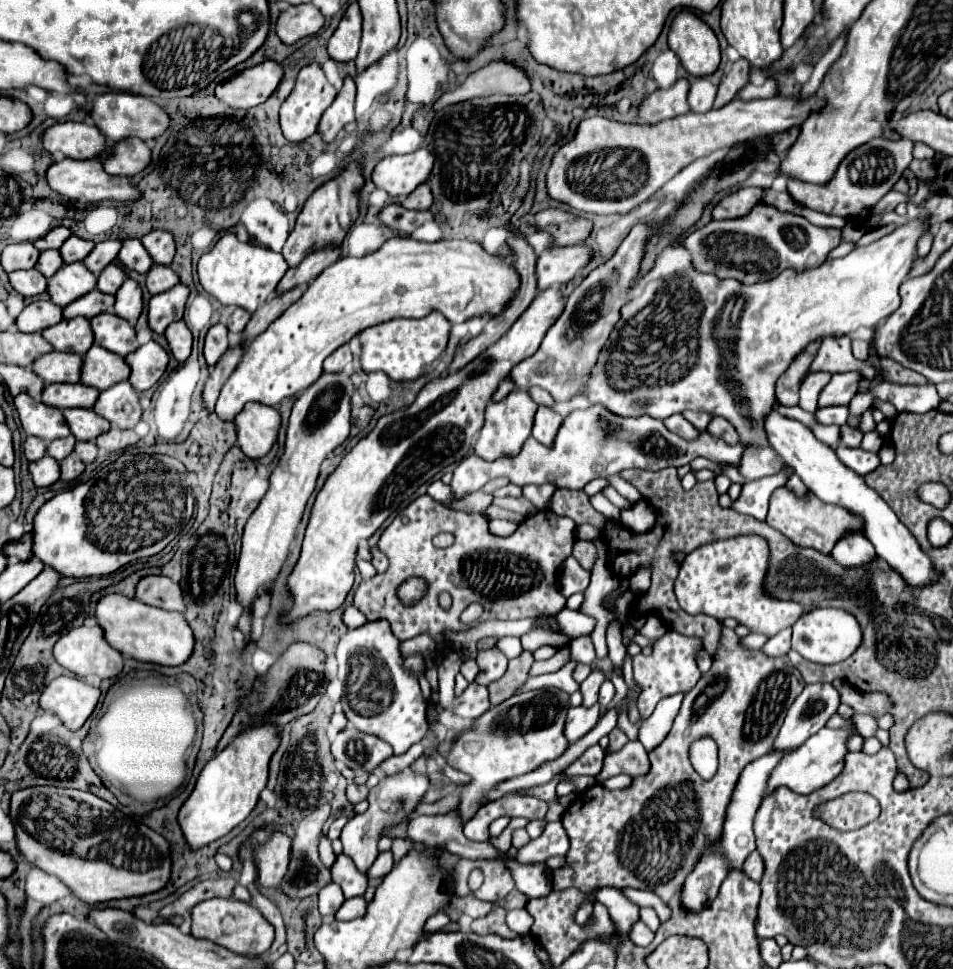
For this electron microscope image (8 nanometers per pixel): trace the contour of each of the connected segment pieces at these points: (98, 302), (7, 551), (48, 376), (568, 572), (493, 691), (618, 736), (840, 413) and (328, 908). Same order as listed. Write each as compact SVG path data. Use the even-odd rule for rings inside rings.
M92 291L88 295L84 295L82 299L76 299L76 303L70 303L68 307L64 307L64 317L96 317L104 311L112 311L114 309L114 301L116 297L114 295L106 295L102 291Z
M26 533L22 539L18 539L18 541L10 541L10 543L6 543L6 547L4 547L4 555L8 555L8 557L18 557L20 561L28 561L28 559L32 559L34 555L32 555L32 533Z
M52 351L36 359L32 363L32 371L46 383L76 383L80 381L82 361L82 355Z
M574 557L566 559L562 565L562 577L560 577L560 589L564 597L570 597L578 591L584 591L590 583L590 571L582 569Z
M524 651L524 653L522 653L520 657L516 657L516 659L510 659L508 671L506 671L500 679L496 679L496 683L490 683L490 685L488 685L490 703L492 703L492 705L498 705L498 703L502 703L504 699L512 697L514 691L516 691L522 683L526 683L530 665L532 665L532 653L528 653L528 651Z
M614 727L608 737L610 737L610 749L608 749L608 753L618 751L620 747L624 747L628 743L628 737L626 737L626 733L620 727Z
M832 405L832 407L820 407L814 413L814 419L820 425L844 425L848 419L848 405Z
M336 883L326 885L326 887L318 893L318 897L320 897L320 913L322 913L322 917L336 915L336 911L338 911L340 905L344 903L342 889L340 889L340 885L336 885Z

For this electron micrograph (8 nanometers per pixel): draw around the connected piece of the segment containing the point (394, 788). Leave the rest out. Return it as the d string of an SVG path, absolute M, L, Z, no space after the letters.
M404 769L396 775L384 777L376 787L370 789L368 795L368 809L364 813L354 815L346 827L342 829L340 841L344 845L344 853L352 857L354 863L372 863L378 857L378 839L392 827L400 825L410 817L410 813L416 811L416 805L424 799L428 791L428 775L414 773L412 769Z

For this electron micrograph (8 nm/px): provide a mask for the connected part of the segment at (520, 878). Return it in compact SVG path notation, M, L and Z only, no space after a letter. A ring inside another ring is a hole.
M516 859L508 861L516 889L526 895L526 899L538 899L552 891L550 879L548 879L548 867L544 863L540 865L520 865Z

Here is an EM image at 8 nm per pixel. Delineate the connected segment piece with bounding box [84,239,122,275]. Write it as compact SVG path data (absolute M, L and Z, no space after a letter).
M114 239L114 241L102 241L102 243L98 243L98 245L92 249L92 253L84 259L84 265L86 265L90 271L94 271L94 275L100 275L100 271L116 259L120 247L122 247L122 241L118 241L118 239Z

